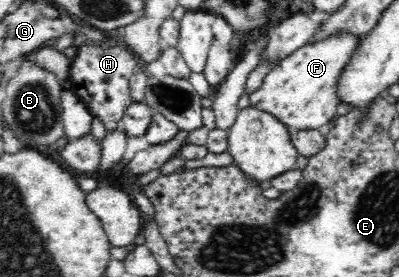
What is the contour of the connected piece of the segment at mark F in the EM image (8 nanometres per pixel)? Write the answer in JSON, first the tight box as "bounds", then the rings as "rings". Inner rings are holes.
{"bounds":[250,30,366,131],"rings":[[[341,30],[327,35],[315,43],[307,43],[278,63],[278,67],[265,78],[262,87],[250,96],[251,106],[271,112],[292,131],[319,129],[337,114],[340,97],[341,74],[358,53],[366,35]]]}

